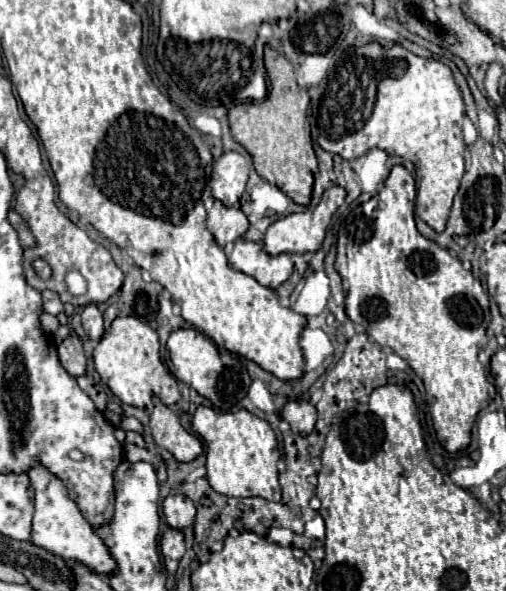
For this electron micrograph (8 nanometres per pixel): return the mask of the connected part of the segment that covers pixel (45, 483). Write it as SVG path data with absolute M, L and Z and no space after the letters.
M35 464L27 470L31 484L35 488L35 518L33 518L33 532L31 540L35 546L47 548L65 560L77 560L87 564L91 570L99 574L111 574L115 570L115 562L109 556L107 546L103 540L93 532L91 524L79 512L77 504L71 500L65 484L61 478L51 474L43 464Z

